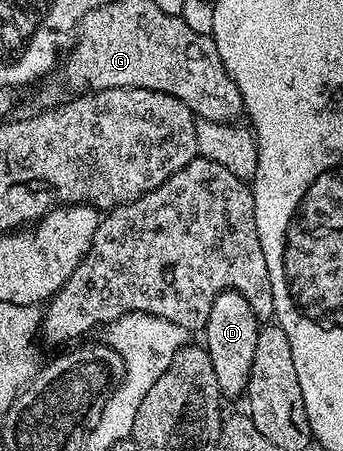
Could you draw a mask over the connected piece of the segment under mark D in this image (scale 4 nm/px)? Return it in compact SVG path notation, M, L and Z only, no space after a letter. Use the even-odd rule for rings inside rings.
M234 289L216 295L212 303L212 311L208 311L208 323L204 330L204 348L212 359L212 367L216 370L216 383L219 394L223 398L240 398L249 387L249 373L255 358L257 335L260 330L258 317L248 307L248 299Z

